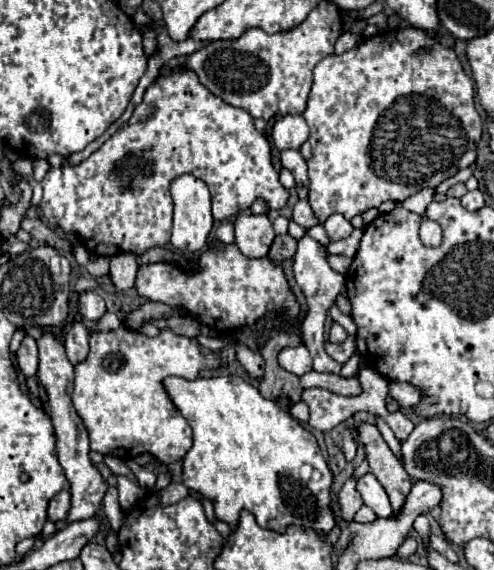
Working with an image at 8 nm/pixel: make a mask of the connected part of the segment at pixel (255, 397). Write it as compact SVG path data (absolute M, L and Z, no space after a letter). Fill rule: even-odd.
M238 376L200 378L200 380L194 380L194 382L184 380L184 378L166 378L166 380L164 380L164 386L166 386L168 396L170 396L172 402L176 404L176 408L182 412L182 416L188 420L188 424L190 424L192 430L194 430L194 444L192 444L188 456L184 456L184 474L182 474L182 480L184 480L184 484L186 484L190 490L202 492L202 496L206 496L206 498L214 504L214 512L216 512L216 518L218 518L218 520L224 520L226 524L230 524L230 526L234 528L234 526L238 526L240 512L242 512L242 510L248 510L248 512L252 512L252 514L256 516L256 522L258 522L262 528L270 528L270 530L274 530L274 532L278 532L278 534L284 534L286 528L290 528L292 524L304 526L304 528L310 528L310 526L312 526L312 530L314 530L320 538L328 536L328 534L334 530L334 526L336 526L334 500L332 500L332 496L330 496L332 472L328 470L328 464L326 464L326 460L322 458L322 452L320 452L320 448L318 448L318 444L316 444L316 438L314 438L308 430L304 430L288 412L284 412L276 402L262 398L262 394L260 394L252 384L244 382L244 380L238 378Z

